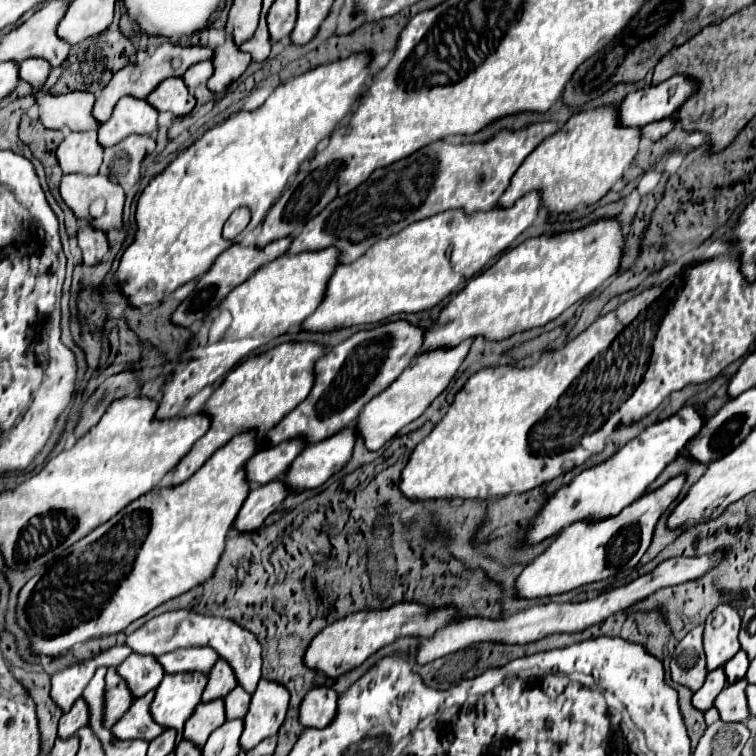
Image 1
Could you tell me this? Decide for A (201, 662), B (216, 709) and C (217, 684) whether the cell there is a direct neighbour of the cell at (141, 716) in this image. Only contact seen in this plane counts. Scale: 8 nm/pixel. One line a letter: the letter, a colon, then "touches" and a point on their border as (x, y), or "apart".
A: apart
B: apart
C: apart

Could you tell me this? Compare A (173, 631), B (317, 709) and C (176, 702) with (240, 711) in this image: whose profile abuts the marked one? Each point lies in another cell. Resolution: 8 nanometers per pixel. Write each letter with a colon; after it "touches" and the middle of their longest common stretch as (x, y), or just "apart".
A: touches (244, 689)
B: apart
C: apart

